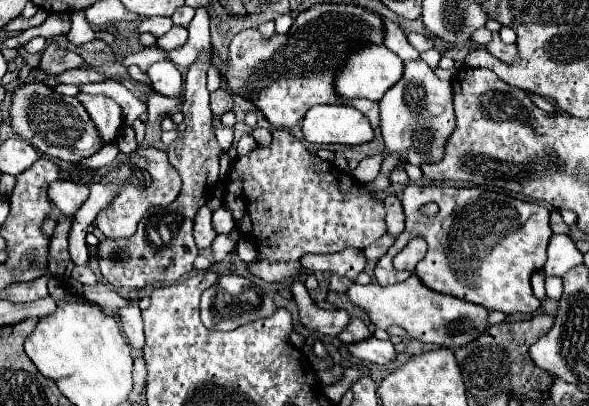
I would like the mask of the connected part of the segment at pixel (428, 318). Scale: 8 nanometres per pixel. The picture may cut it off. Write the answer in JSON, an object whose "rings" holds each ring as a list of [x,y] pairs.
{"rings":[[[414,274],[398,284],[392,284],[388,288],[380,284],[369,283],[362,285],[352,282],[348,286],[346,296],[352,304],[362,308],[370,322],[382,330],[388,330],[390,326],[402,326],[414,340],[438,344],[444,348],[458,348],[468,342],[472,342],[476,336],[480,336],[490,324],[486,322],[488,310],[464,300],[458,300],[448,294],[440,294],[436,290],[430,290],[416,278]]]}

